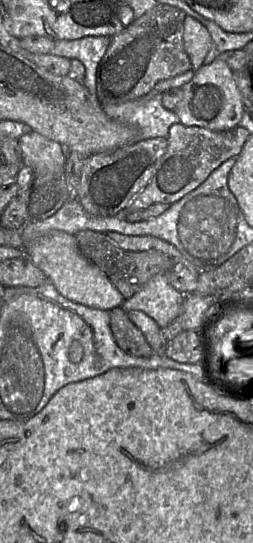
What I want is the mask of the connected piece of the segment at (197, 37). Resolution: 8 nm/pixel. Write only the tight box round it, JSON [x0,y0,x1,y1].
[183,16,211,70]

